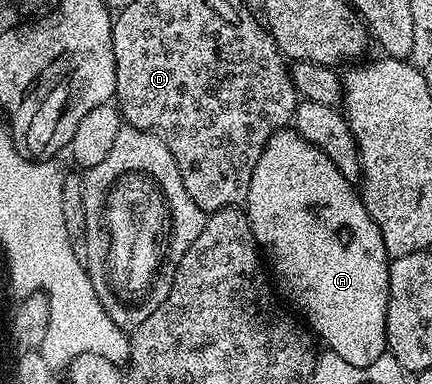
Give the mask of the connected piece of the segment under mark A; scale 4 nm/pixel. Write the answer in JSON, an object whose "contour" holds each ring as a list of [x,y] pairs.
{"contour":[[[282,128],[269,137],[269,143],[265,145],[263,152],[259,156],[259,162],[255,164],[255,172],[251,176],[251,184],[249,185],[247,213],[251,224],[251,232],[255,236],[258,247],[263,251],[271,270],[271,265],[273,265],[274,272],[279,277],[285,278],[286,284],[289,285],[290,296],[301,305],[301,310],[305,313],[306,319],[304,318],[304,321],[307,323],[308,329],[320,341],[322,338],[325,341],[324,345],[328,349],[335,351],[339,356],[343,356],[343,360],[347,360],[347,364],[370,366],[375,364],[375,360],[379,360],[379,356],[386,353],[387,350],[385,321],[387,320],[387,296],[389,295],[389,262],[385,253],[383,236],[379,232],[375,220],[371,220],[371,216],[361,199],[358,187],[354,183],[352,186],[349,181],[351,181],[350,175],[339,172],[337,165],[318,146],[301,137],[296,130]]]}

